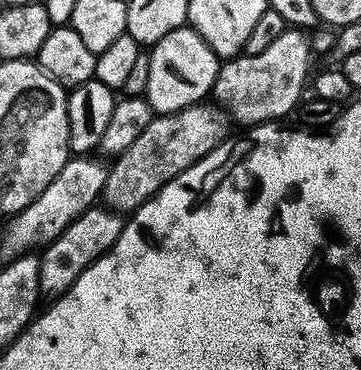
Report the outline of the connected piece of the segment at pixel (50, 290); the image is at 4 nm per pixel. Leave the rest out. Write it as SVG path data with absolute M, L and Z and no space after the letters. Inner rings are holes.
M92 208L86 210L77 220L61 232L61 236L56 238L42 251L39 258L39 292L40 295L54 300L60 294L65 293L98 258L111 249L111 245L119 239L119 233L123 231L124 219L116 211L110 208Z

